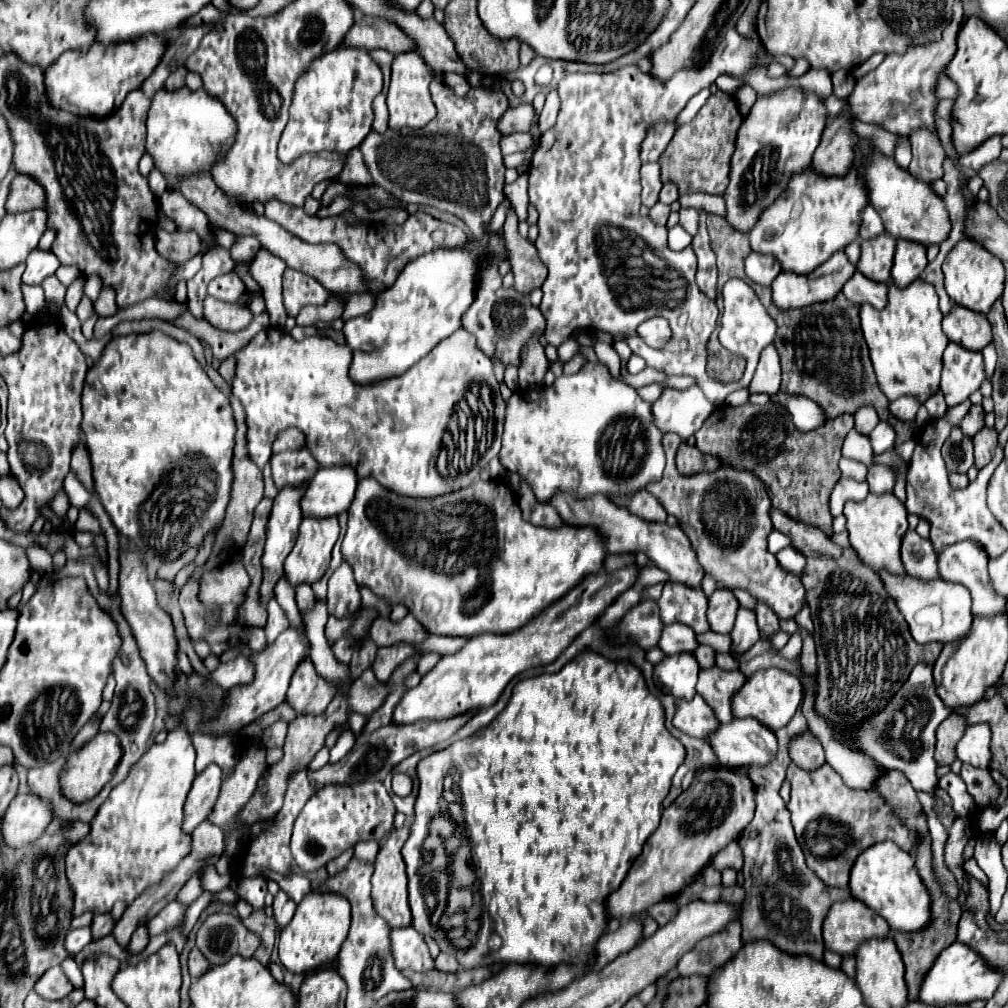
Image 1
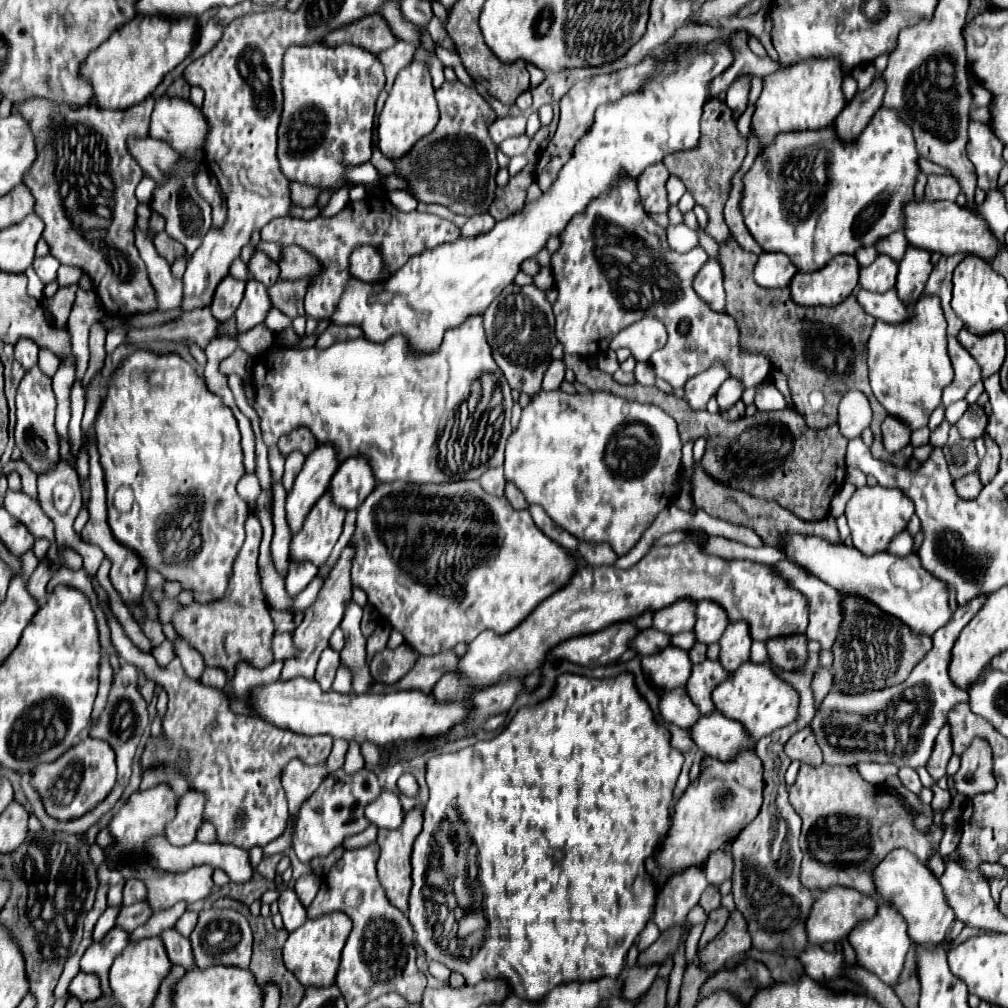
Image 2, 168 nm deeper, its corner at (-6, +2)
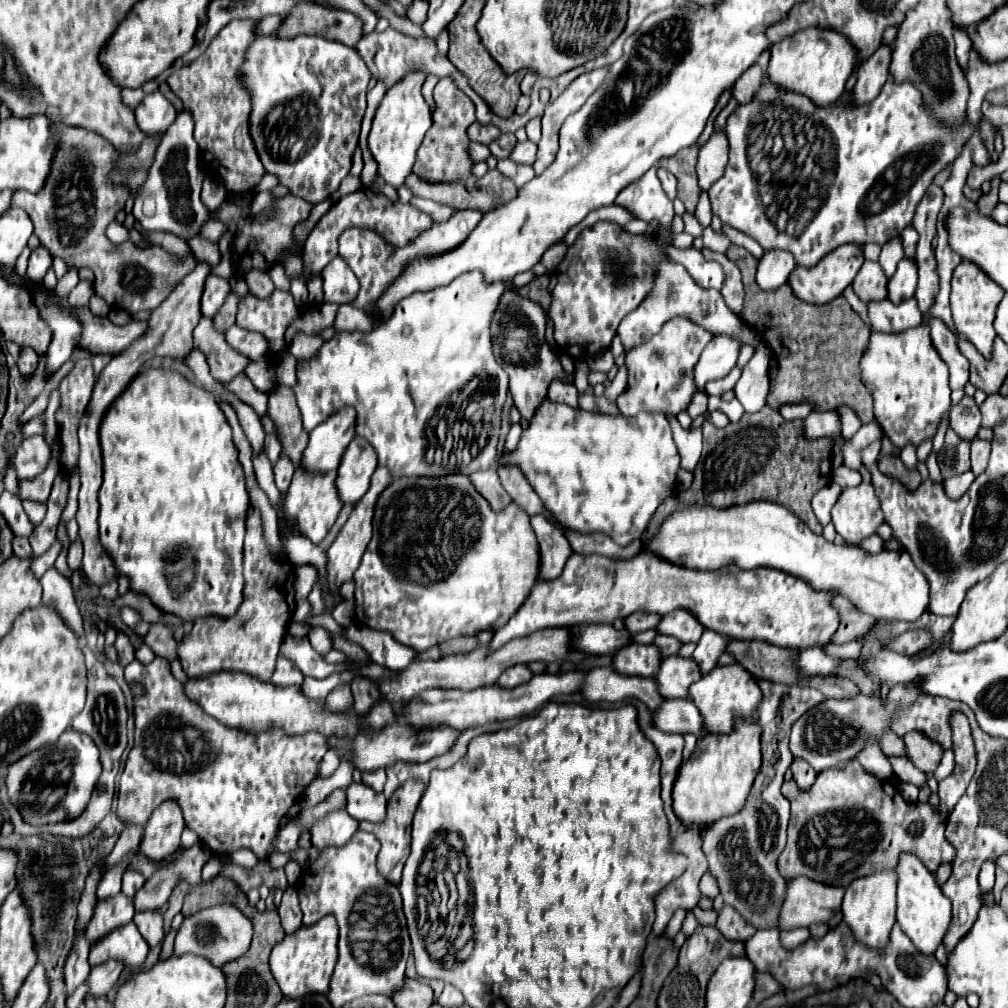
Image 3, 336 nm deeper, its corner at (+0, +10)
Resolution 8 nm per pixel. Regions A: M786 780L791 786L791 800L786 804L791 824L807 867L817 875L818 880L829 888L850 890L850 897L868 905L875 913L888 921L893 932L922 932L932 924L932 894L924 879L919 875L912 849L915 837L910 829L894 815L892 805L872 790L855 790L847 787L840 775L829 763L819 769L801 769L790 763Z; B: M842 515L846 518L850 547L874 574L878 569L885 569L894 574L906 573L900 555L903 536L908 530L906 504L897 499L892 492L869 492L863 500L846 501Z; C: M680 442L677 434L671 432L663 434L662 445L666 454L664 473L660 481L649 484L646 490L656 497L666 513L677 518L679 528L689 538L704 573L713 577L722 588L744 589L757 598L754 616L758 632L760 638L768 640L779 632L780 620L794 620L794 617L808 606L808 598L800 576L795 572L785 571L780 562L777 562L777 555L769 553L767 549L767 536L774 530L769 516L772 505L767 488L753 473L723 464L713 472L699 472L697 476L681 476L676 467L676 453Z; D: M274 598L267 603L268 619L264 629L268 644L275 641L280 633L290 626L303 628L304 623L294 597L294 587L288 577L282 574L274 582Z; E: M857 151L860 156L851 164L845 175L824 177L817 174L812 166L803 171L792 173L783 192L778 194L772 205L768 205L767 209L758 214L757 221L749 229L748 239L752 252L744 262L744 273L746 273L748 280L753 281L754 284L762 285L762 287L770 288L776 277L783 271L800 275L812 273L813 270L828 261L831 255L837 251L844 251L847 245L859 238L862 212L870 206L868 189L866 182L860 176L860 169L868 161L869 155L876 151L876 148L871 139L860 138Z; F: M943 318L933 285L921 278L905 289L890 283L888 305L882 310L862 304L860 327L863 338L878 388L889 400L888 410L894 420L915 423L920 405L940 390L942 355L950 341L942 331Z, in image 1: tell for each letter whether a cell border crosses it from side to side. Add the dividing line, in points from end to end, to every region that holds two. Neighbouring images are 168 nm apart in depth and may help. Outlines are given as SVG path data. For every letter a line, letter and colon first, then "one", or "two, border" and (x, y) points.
A: two, border (910, 853), (888, 839), (870, 845), (852, 864), (848, 879), (848, 889)
B: one
C: two, border (757, 599), (759, 598), (768, 605), (780, 619)
D: two, border (274, 597), (283, 611), (290, 625)
E: two, border (752, 251), (771, 254), (779, 262), (783, 270)
F: two, border (890, 402), (900, 396), (908, 395), (920, 404)

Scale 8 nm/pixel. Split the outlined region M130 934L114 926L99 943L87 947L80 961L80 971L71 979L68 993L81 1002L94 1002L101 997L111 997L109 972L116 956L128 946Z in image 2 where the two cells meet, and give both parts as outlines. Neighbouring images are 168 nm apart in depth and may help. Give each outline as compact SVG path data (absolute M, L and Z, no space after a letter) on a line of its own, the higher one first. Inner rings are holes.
M114 926L99 943L87 947L80 961L80 971L95 975L100 981L102 997L111 997L113 991L108 982L109 972L116 956L128 946L130 934L123 928Z
M77 973L68 986L68 993L81 1002L94 1002L102 997L99 979L90 973Z

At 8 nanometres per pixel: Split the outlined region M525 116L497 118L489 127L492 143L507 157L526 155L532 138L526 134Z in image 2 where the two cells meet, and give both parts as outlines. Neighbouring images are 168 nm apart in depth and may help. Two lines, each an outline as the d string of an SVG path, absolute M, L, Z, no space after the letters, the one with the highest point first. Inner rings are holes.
M525 116L497 118L489 127L492 143L499 146L499 144L511 137L526 134L526 120Z
M527 134L511 137L499 144L498 150L503 152L509 158L515 157L515 155L526 155L531 141L532 138Z

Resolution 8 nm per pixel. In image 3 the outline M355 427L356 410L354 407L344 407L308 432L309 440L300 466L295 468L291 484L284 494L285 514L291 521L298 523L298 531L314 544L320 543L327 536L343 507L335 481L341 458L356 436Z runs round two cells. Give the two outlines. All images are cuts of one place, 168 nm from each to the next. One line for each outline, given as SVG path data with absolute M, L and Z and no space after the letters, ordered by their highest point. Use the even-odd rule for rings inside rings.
M344 407L336 411L309 434L307 447L300 467L315 473L338 470L341 458L353 441L356 427L356 410Z
M297 466L288 491L284 494L285 514L291 521L298 523L298 531L314 544L320 543L327 536L343 507L335 484L336 477L337 470L315 473Z

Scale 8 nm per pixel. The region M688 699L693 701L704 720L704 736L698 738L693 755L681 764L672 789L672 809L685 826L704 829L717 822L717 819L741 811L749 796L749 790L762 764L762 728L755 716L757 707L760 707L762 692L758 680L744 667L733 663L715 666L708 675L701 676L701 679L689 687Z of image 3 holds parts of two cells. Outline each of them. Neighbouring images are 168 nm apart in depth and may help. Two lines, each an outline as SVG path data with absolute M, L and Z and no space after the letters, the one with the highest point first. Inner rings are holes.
M737 663L726 666L715 666L708 675L701 676L688 690L688 699L700 711L704 720L704 734L721 734L733 728L736 718L749 718L755 715L760 707L762 692L758 680Z
M755 715L749 718L736 718L729 732L704 734L698 738L693 755L687 761L682 762L672 789L673 812L685 826L704 829L709 824L717 822L717 819L735 815L743 809L749 790L762 764L761 738L762 728Z

